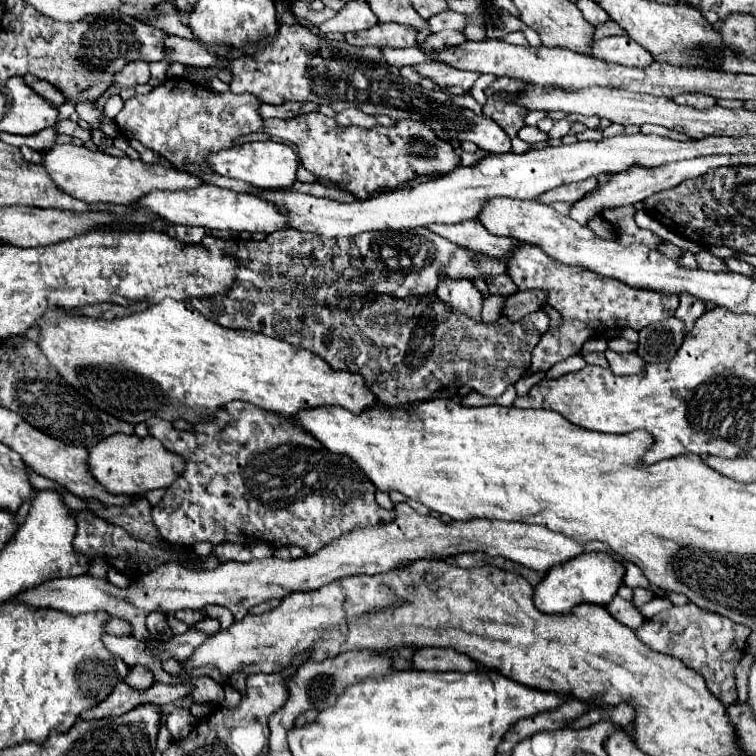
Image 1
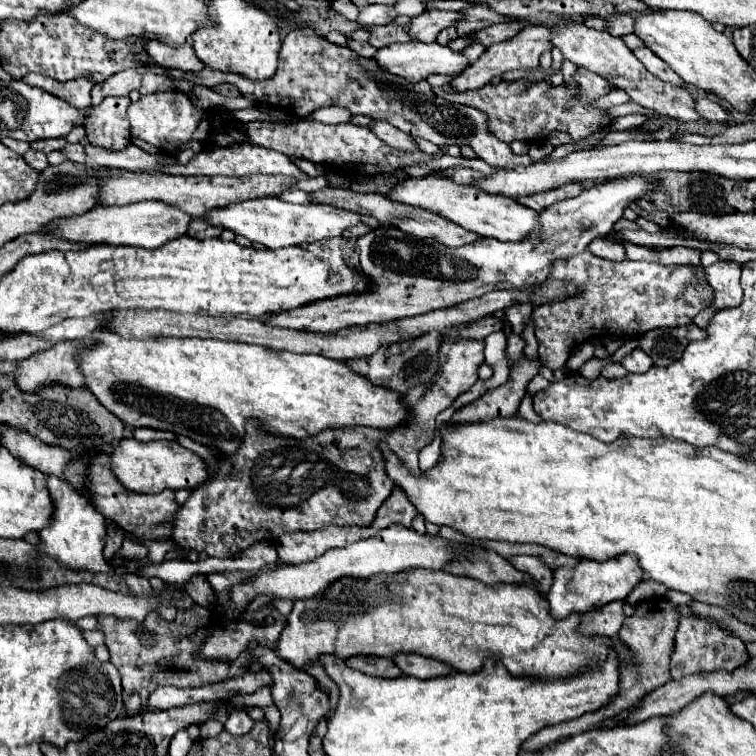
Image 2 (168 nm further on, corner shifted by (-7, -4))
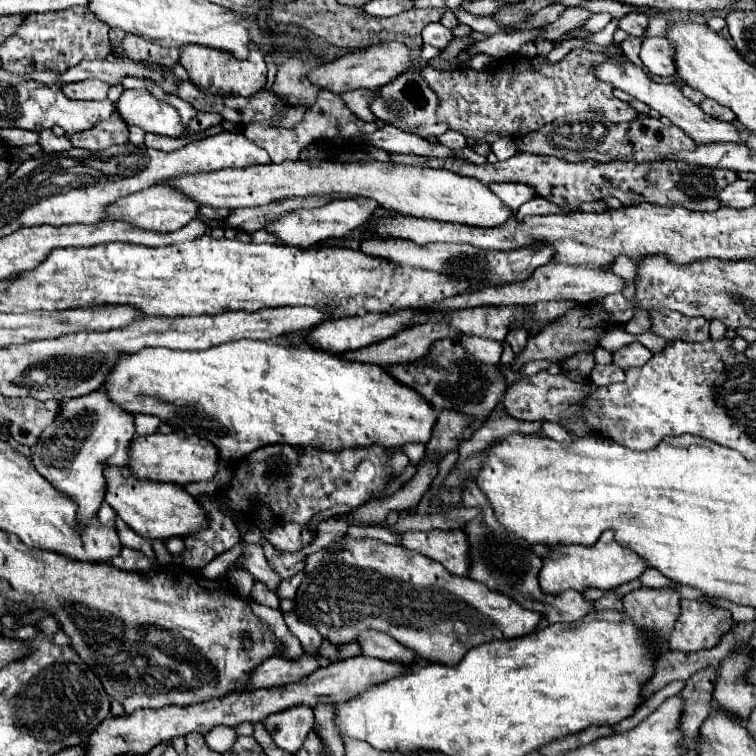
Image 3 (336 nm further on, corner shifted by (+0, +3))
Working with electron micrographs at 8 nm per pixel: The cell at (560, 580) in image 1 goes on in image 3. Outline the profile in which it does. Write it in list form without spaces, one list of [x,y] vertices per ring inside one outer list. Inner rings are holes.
[[[605,531],[599,541],[591,547],[583,545],[563,545],[553,547],[549,557],[543,559],[543,569],[539,571],[539,585],[543,593],[563,593],[567,589],[587,591],[591,587],[597,589],[613,589],[627,581],[637,579],[647,569],[647,563],[635,555],[635,551],[619,545],[613,537],[613,531]]]

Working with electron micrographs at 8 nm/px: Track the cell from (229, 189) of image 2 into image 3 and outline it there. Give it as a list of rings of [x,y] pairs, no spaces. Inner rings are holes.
[[[285,161],[285,163],[267,163],[251,165],[245,169],[227,169],[227,171],[209,171],[203,175],[179,175],[169,179],[165,185],[179,187],[179,191],[193,199],[201,207],[213,209],[237,209],[237,207],[257,207],[267,205],[277,199],[287,197],[307,197],[319,193],[349,193],[375,199],[379,205],[393,209],[403,215],[435,219],[435,221],[453,221],[467,223],[473,227],[499,227],[503,225],[513,211],[499,199],[495,193],[477,179],[453,175],[447,169],[431,167],[413,167],[399,163],[333,163],[333,161]]]

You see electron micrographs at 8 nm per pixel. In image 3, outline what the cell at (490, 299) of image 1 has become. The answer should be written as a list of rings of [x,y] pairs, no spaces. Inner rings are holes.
[[[410,443],[404,445],[401,450],[409,458],[410,463],[417,463],[425,454],[425,445],[420,443]]]

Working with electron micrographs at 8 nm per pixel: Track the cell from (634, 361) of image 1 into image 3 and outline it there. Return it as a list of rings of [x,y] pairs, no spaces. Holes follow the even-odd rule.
[[[629,343],[629,345],[623,345],[619,351],[613,353],[613,363],[619,365],[621,369],[627,369],[627,367],[639,367],[639,365],[645,365],[649,359],[653,357],[653,353],[643,347],[641,343]]]

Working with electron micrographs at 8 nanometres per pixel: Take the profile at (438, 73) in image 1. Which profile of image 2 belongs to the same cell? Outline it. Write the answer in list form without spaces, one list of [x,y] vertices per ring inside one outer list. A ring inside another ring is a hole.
[[[528,26],[526,30],[522,30],[512,40],[488,46],[486,52],[476,60],[476,64],[470,64],[460,76],[456,76],[452,80],[452,86],[456,90],[474,90],[474,88],[480,88],[484,84],[488,84],[490,78],[502,76],[506,70],[514,70],[514,68],[538,68],[538,58],[544,52],[550,52],[552,48],[554,46],[550,42],[550,28],[548,26]]]

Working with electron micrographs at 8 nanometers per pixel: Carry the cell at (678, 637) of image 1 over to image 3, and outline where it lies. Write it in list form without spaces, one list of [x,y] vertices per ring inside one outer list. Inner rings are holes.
[[[681,601],[681,615],[671,633],[671,651],[711,649],[733,625],[727,609],[711,609],[699,601]]]

